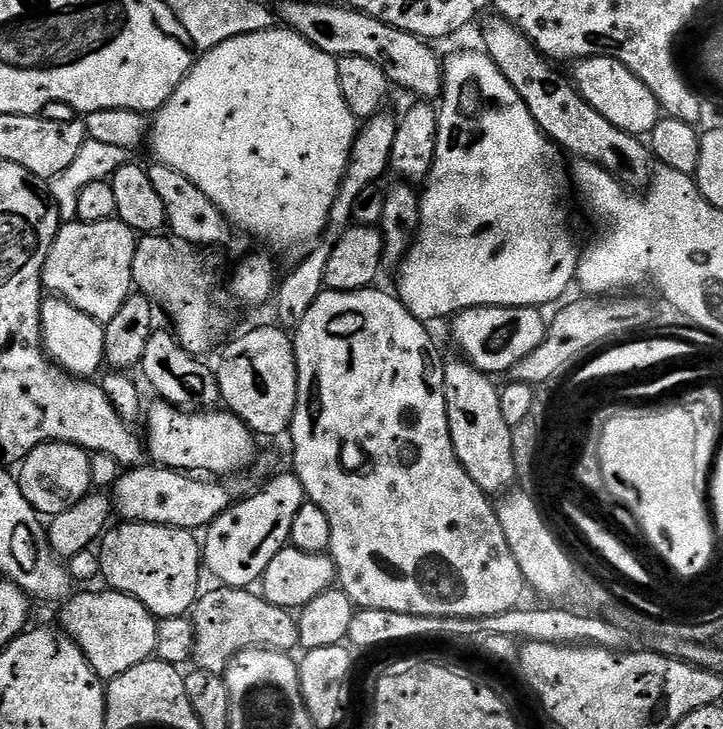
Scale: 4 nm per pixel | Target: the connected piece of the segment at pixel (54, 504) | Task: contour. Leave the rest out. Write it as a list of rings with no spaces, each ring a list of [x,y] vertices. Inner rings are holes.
[[[43,444],[25,458],[18,468],[20,489],[37,514],[51,518],[70,510],[93,491],[93,457],[76,444]],[[20,471],[20,472],[19,472]]]

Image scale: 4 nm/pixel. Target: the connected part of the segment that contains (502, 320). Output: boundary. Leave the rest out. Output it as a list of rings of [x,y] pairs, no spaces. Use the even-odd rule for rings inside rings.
[[[468,308],[451,317],[452,336],[461,348],[463,359],[473,364],[480,372],[497,374],[496,372],[511,373],[518,362],[526,358],[526,354],[534,354],[538,346],[542,346],[542,338],[546,338],[548,320],[540,308]]]

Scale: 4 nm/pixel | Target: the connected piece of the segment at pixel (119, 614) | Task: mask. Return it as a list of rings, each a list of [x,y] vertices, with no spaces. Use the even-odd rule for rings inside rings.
[[[80,590],[63,605],[63,631],[72,637],[96,675],[107,682],[156,655],[157,617],[142,602],[121,592]]]

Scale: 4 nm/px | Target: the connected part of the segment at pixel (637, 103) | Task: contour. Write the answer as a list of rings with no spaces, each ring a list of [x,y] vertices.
[[[592,56],[588,60],[581,60],[575,65],[576,76],[574,83],[580,93],[618,130],[629,132],[632,136],[647,137],[654,130],[654,126],[662,119],[662,109],[654,94],[639,78],[622,62],[611,60],[608,56]]]

